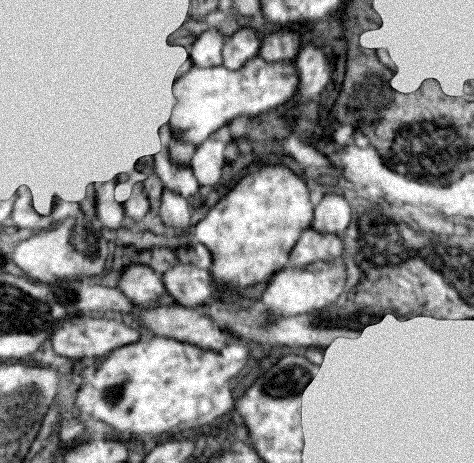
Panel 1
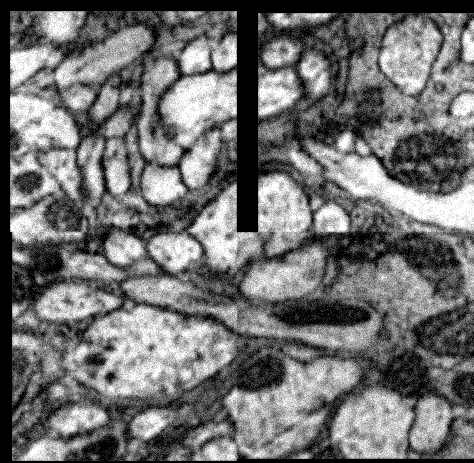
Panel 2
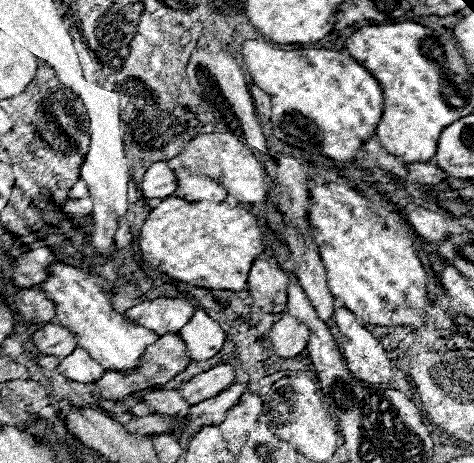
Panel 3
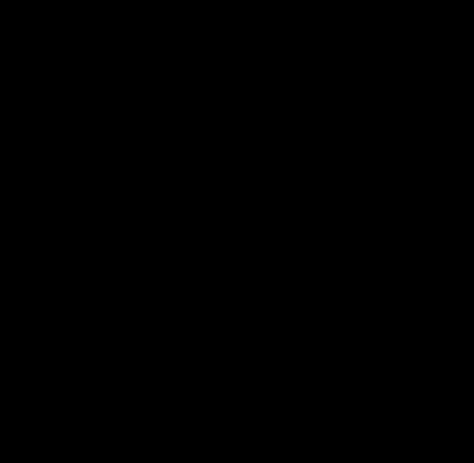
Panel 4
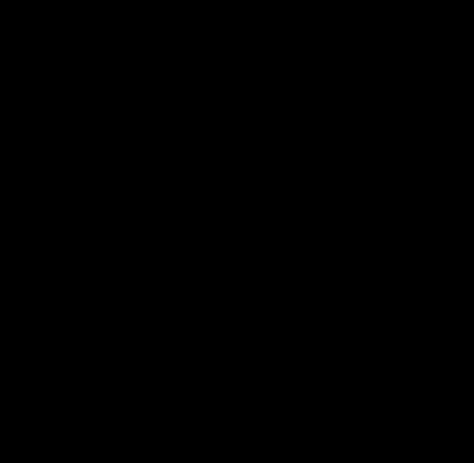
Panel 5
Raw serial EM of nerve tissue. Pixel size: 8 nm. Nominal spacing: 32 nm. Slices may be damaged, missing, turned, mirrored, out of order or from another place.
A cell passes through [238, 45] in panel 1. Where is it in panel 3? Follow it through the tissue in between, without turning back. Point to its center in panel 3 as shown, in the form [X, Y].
[53, 337]

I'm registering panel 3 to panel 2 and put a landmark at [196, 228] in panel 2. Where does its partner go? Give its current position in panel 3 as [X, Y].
[227, 283]

